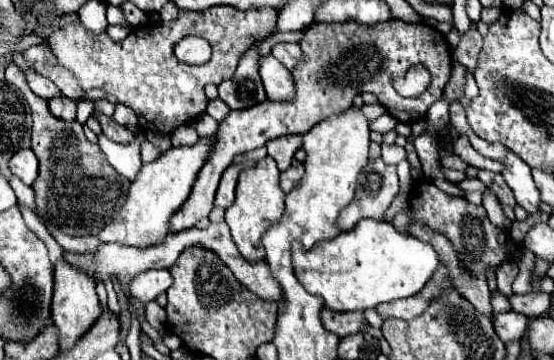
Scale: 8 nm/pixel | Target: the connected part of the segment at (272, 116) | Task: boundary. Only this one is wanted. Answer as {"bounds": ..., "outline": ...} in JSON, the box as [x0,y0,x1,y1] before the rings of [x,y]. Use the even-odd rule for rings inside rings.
{"bounds":[170,20,450,232],"outline":[[[388,20],[376,26],[362,26],[356,22],[344,24],[310,24],[304,30],[302,40],[298,42],[302,48],[302,60],[292,70],[292,78],[296,84],[296,96],[288,102],[266,100],[248,110],[232,110],[218,126],[214,148],[210,158],[198,172],[198,178],[192,186],[192,192],[180,212],[172,216],[170,228],[174,232],[192,228],[200,218],[208,216],[214,208],[214,196],[220,182],[222,172],[232,164],[232,160],[240,154],[256,150],[264,146],[268,140],[288,136],[288,134],[306,134],[320,120],[346,112],[352,106],[354,96],[364,92],[372,92],[382,106],[392,114],[398,122],[412,124],[426,116],[428,108],[442,98],[444,86],[450,78],[450,44],[442,32],[428,24],[408,24],[402,20]],[[412,64],[424,64],[432,76],[428,90],[416,98],[404,98],[394,88],[390,78],[402,76]]]}

